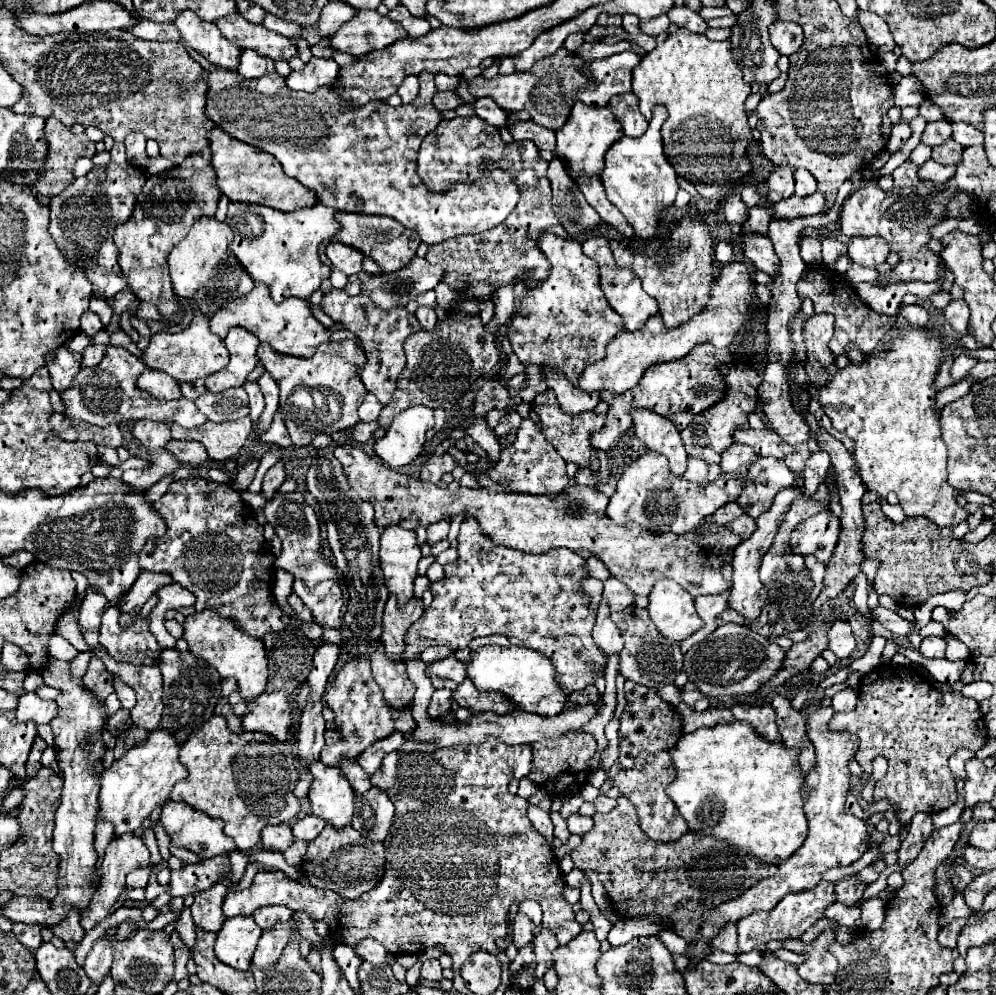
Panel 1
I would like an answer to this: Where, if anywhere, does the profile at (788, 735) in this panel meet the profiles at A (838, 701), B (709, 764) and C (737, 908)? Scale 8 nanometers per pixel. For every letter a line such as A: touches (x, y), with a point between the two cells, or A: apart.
A: apart
B: touches (798, 755)
C: touches (811, 743)

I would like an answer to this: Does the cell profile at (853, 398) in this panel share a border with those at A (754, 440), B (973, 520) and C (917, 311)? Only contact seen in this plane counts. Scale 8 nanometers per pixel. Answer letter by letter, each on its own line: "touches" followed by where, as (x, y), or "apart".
A: apart
B: touches (967, 512)
C: touches (917, 327)

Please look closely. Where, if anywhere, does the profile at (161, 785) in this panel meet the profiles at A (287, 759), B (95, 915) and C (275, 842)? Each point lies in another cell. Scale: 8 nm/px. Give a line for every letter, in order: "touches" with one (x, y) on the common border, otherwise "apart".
A: touches (186, 770)
B: touches (124, 834)
C: apart

